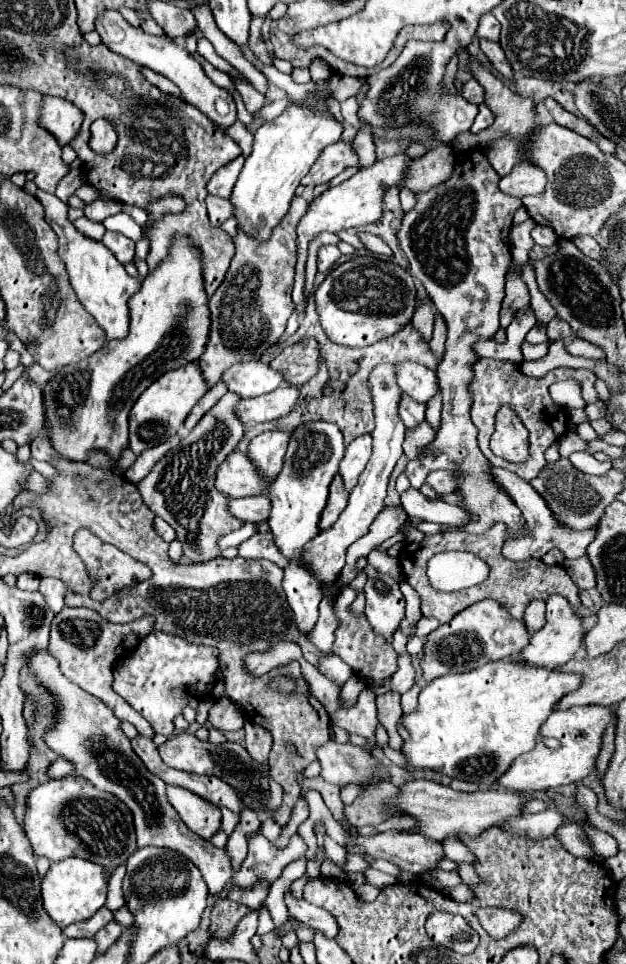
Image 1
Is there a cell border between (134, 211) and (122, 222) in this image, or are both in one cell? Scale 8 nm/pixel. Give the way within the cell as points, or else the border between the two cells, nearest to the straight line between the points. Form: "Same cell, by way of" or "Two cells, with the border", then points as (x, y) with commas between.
Two cells, with the border (123, 211), (126, 214), (129, 214), (136, 221), (136, 224), (139, 224), (141, 227), (145, 228)

